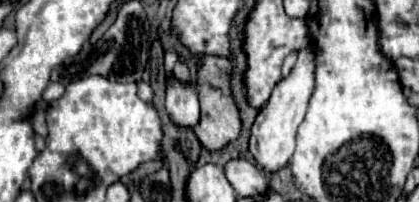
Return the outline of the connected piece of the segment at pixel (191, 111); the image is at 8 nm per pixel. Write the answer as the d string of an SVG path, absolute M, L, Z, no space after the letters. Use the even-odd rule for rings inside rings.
M175 77L171 79L171 87L167 89L167 113L175 125L185 129L193 129L199 123L201 107L191 85L183 87Z

